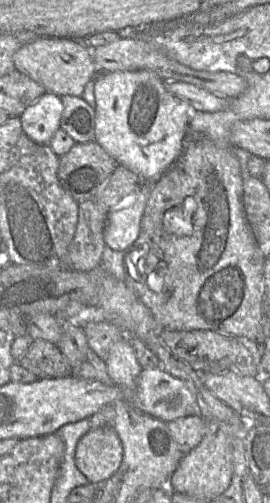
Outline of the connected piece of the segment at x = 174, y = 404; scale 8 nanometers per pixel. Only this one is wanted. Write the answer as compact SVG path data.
M161 367L141 371L132 405L165 423L185 416L201 415L196 397L185 382Z

